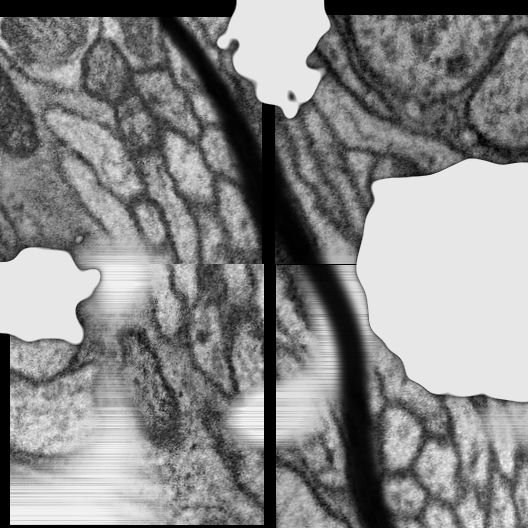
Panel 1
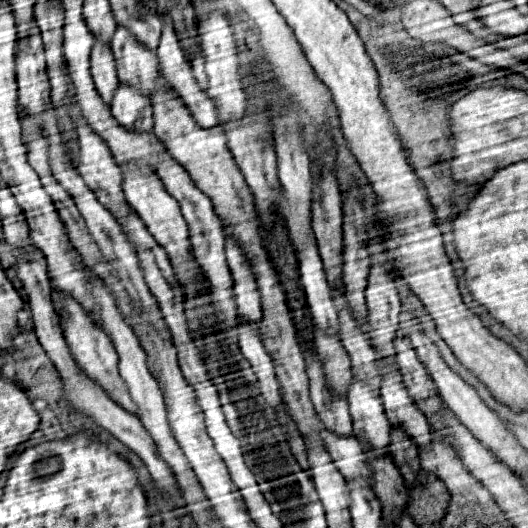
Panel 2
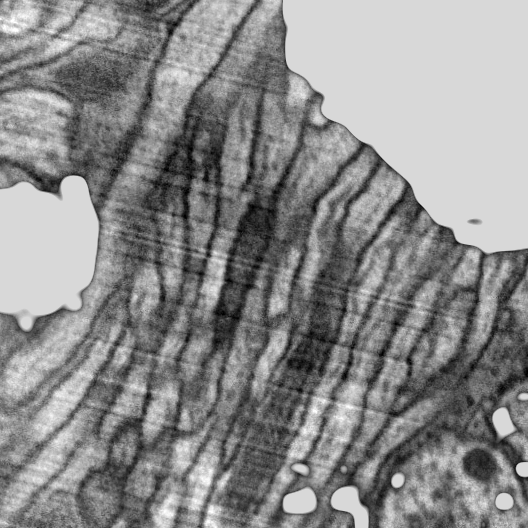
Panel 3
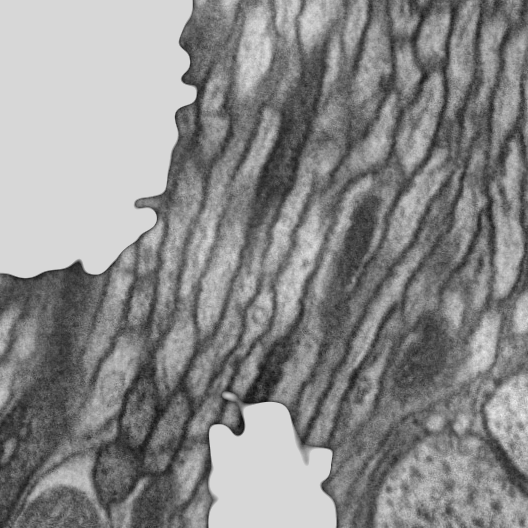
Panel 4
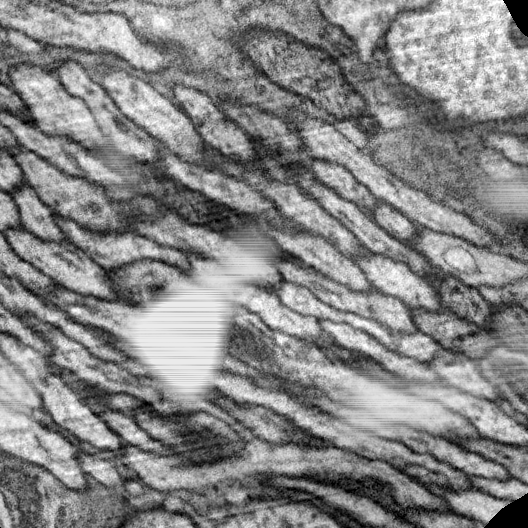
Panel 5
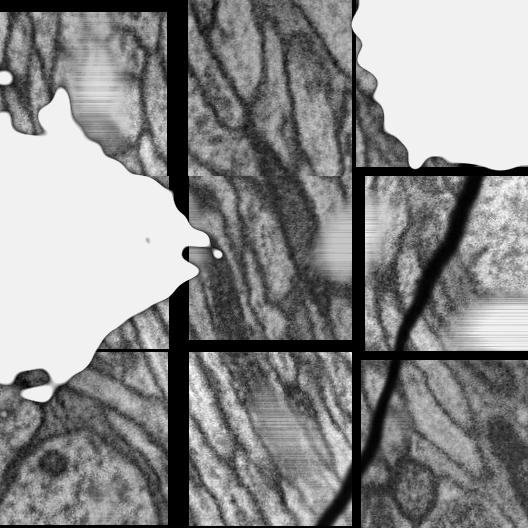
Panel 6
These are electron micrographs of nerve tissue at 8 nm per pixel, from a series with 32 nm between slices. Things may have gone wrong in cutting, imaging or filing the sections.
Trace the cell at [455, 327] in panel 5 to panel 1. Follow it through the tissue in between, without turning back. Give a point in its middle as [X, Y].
[167, 103]

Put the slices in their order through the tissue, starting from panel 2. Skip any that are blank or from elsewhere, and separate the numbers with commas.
2, 3, 6, 1, 5, 4

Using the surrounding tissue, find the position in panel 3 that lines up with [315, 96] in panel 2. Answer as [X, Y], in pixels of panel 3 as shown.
[212, 96]

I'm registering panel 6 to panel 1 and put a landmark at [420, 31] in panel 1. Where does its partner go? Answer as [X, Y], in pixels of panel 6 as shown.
[89, 500]

